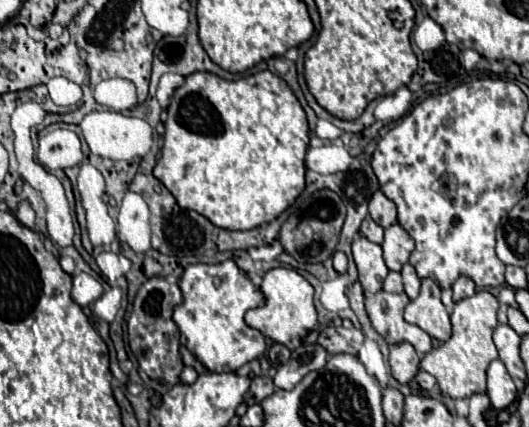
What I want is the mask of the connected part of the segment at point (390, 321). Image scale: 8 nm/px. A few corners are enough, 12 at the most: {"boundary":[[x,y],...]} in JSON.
{"boundary":[[366,293],[366,311],[386,343],[408,341],[418,353],[432,339],[404,321],[406,293]]}

